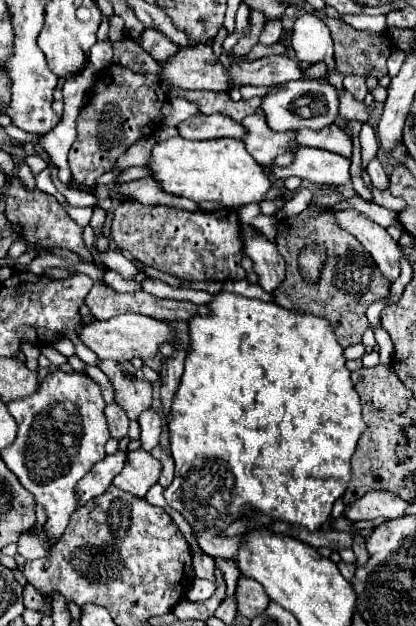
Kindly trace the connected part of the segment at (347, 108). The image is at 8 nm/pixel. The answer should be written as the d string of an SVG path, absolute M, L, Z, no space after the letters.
M339 91L339 97L341 97L341 113L339 113L341 119L345 119L345 121L357 119L361 123L367 123L369 109L365 107L365 103L355 101L349 91Z

